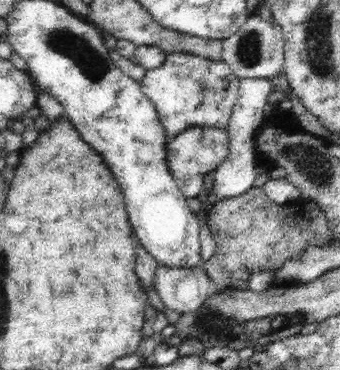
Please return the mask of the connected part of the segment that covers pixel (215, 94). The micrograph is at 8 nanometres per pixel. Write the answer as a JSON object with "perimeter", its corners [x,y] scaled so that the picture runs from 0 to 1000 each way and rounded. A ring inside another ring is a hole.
{"perimeter":[[[538,141],[491,143],[465,184],[429,192],[415,246],[459,289],[488,368],[515,370],[556,346],[659,346],[671,341],[703,259],[706,208],[656,162],[612,162]]]}

